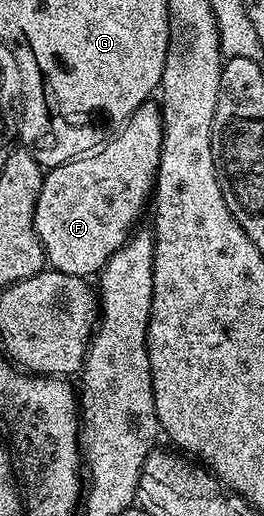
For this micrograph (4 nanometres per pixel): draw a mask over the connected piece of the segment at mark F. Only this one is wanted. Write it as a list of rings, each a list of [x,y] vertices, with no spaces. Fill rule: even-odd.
[[[147,103],[139,107],[101,149],[58,165],[43,176],[34,212],[34,226],[40,235],[49,268],[59,269],[64,275],[87,279],[101,273],[108,259],[129,239],[139,224],[138,216],[141,215],[142,208],[145,205],[147,207],[148,198],[154,191],[154,183],[158,180],[161,151],[162,114],[157,104]]]

